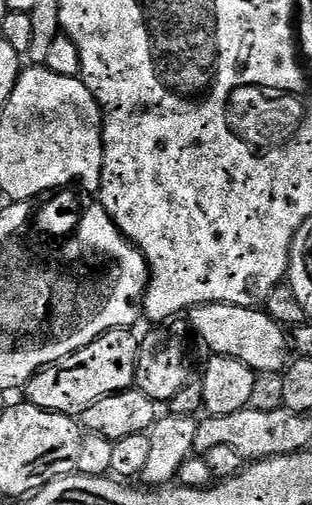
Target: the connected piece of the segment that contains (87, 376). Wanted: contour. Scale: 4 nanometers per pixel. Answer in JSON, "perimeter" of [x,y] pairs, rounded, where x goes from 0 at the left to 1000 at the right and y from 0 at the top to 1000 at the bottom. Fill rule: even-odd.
{"perimeter":[[[404,650],[353,653],[295,673],[295,681],[119,733],[77,766],[80,794],[131,812],[256,824],[272,812],[295,808],[308,792],[420,770],[436,745],[446,671],[417,661],[426,659]]]}

